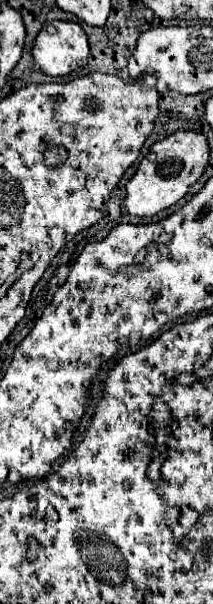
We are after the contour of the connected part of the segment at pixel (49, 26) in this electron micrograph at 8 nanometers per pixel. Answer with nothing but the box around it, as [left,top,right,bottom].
[33,21,87,75]

